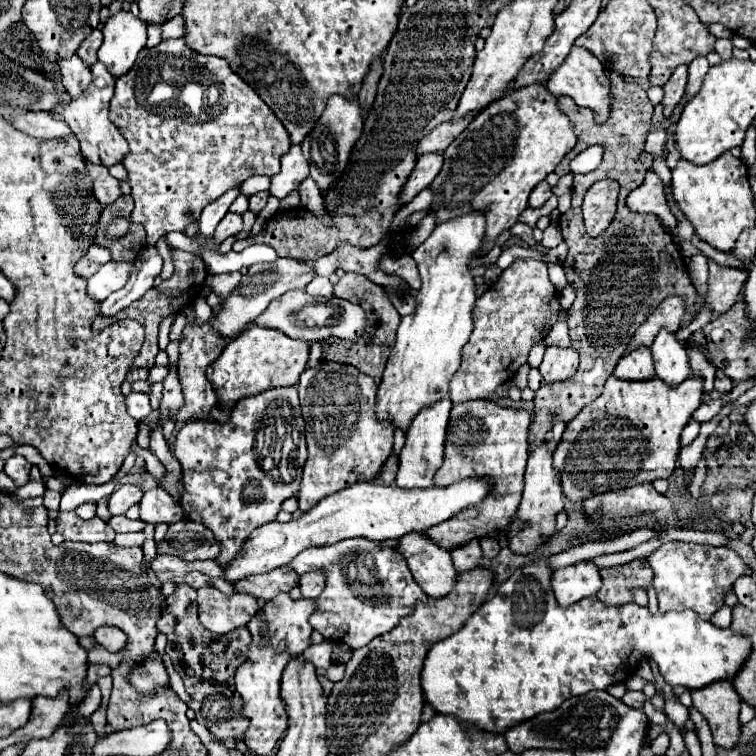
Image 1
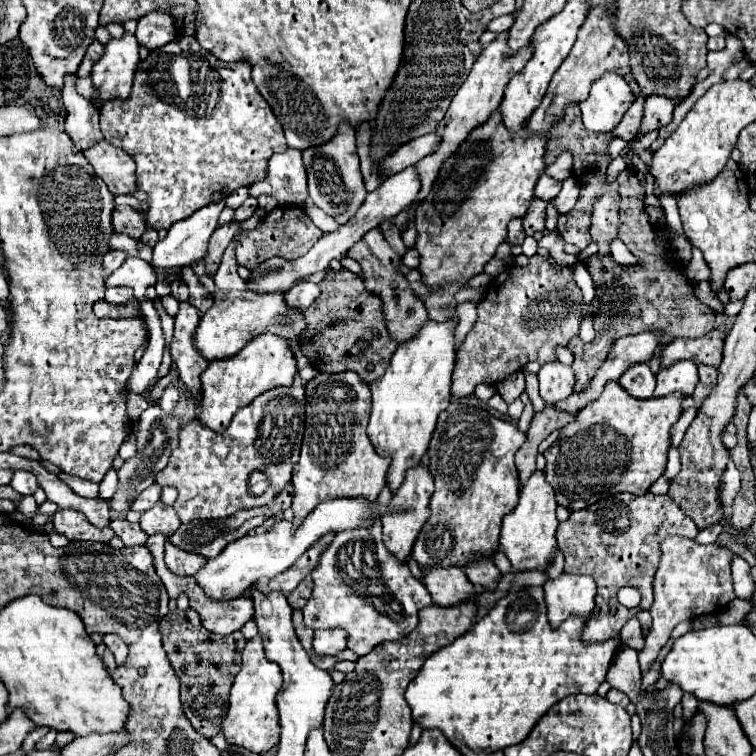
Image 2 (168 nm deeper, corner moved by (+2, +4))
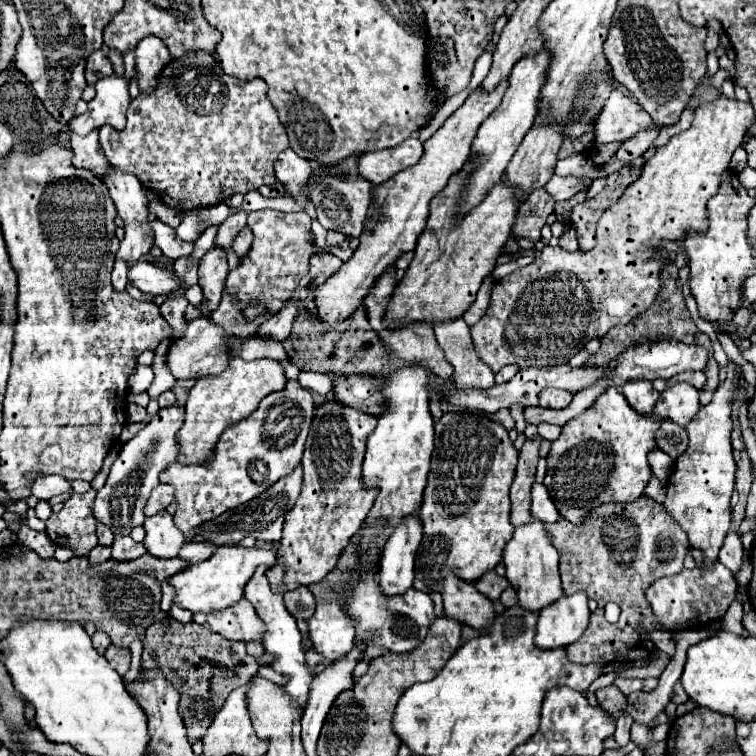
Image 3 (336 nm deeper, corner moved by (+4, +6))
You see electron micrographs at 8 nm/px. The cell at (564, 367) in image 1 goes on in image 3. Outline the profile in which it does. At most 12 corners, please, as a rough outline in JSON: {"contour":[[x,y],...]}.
{"contour":[[548,388],[540,394],[542,408],[560,410],[572,402],[566,390]]}

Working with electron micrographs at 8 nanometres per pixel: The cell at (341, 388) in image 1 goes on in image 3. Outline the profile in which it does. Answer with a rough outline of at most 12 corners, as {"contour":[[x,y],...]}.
{"contour":[[316,408],[272,592],[324,580],[376,498],[374,416]]}

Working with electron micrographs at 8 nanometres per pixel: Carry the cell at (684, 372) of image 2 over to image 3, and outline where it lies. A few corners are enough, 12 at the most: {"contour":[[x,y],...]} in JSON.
{"contour":[[686,382],[660,394],[654,414],[686,428],[700,408]]}

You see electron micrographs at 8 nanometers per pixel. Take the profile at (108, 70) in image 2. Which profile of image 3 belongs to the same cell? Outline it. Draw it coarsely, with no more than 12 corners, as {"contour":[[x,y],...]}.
{"contour":[[124,76],[96,82],[88,112],[68,128],[80,136],[122,130],[130,94]]}

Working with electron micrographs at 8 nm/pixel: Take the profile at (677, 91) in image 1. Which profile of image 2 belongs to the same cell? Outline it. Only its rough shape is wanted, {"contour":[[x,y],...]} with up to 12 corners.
{"contour":[[648,96],[638,134],[672,120],[674,100]]}

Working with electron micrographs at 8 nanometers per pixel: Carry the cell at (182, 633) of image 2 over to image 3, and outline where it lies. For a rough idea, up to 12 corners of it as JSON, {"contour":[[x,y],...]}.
{"contour":[[166,616],[142,668],[180,692],[194,744],[228,694],[258,672],[244,642]]}

